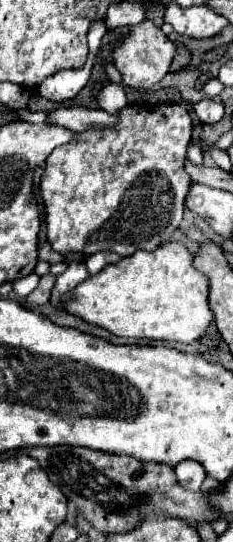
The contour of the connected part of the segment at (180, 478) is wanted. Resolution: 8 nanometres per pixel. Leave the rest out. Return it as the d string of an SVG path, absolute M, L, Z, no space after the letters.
M183 461L175 467L177 473L177 483L187 489L187 491L199 491L203 479L205 479L205 469L197 461Z

